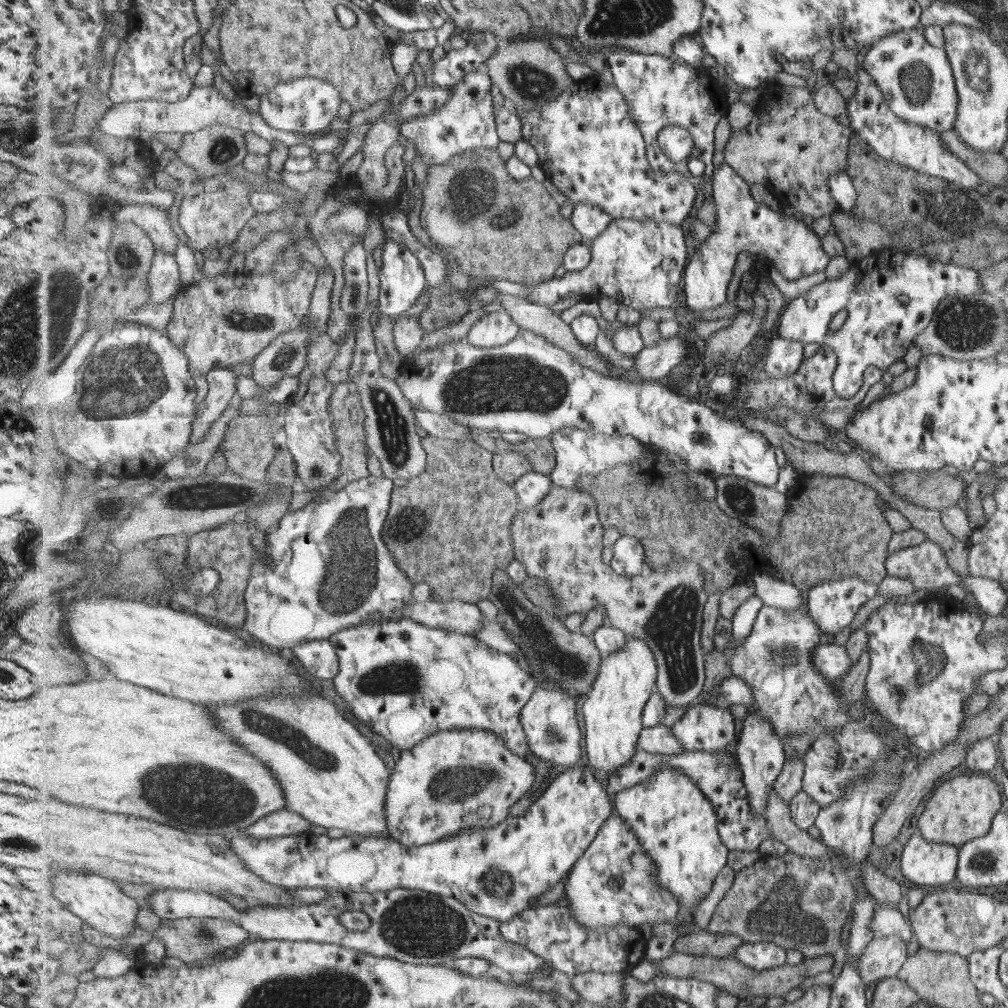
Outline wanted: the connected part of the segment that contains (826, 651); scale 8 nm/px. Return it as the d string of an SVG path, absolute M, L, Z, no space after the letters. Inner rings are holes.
M829 641L816 646L812 652L812 664L823 676L835 680L847 674L852 666L846 646L834 646Z

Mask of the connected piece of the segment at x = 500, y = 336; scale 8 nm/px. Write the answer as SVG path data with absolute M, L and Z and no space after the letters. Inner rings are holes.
M501 308L477 319L467 333L466 340L478 347L499 347L516 339L521 330L510 314Z

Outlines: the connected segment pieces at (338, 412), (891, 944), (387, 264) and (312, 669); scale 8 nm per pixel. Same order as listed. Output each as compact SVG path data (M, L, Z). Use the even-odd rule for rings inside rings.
M353 380L337 384L330 398L331 415L333 415L333 423L335 423L335 433L337 433L337 446L342 456L341 473L343 472L343 478L339 480L339 490L341 490L351 482L371 476L369 468L367 468L367 453L370 450L367 442L367 430L365 430L367 416L363 403L361 403L362 397L357 389L357 383Z
M873 935L873 941L857 959L857 968L863 982L869 985L895 976L905 959L906 943L899 936Z
M390 238L386 239L385 246L383 247L379 280L379 310L387 314L394 322L397 316L401 316L403 312L411 310L417 304L423 288L427 286L425 272L423 272L423 266L421 266L419 258L411 250L407 250L405 246L393 242Z
M330 639L316 640L316 641L305 641L299 643L290 652L290 655L302 665L307 676L316 677L320 679L331 680L334 679L340 671L340 659L338 652L333 647L333 643Z

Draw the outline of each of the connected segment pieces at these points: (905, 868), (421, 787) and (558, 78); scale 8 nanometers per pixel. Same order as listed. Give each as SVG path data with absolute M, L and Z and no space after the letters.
M919 832L909 836L900 854L900 872L916 886L939 886L954 882L957 848L947 843L927 842Z
M443 730L421 741L413 749L401 751L400 758L390 774L389 792L385 813L390 838L407 847L419 847L443 838L455 836L471 826L493 828L507 820L511 808L531 790L535 784L535 768L525 757L511 751L497 734L487 730Z
M533 40L518 43L509 41L507 46L495 49L493 55L487 59L484 69L502 96L512 101L517 111L524 114L559 97L569 85L575 83L575 80L567 74L562 57L547 41Z

